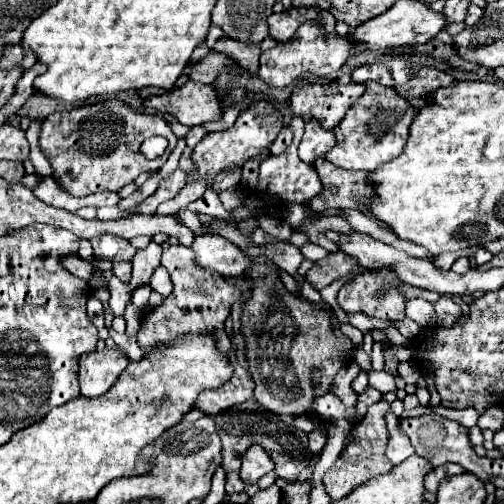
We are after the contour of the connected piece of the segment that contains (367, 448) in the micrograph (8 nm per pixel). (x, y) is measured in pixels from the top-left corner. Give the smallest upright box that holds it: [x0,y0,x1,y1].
[323,428,393,500]

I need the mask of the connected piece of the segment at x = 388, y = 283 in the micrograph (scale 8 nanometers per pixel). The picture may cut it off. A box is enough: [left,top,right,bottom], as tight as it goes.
[337,268,405,320]

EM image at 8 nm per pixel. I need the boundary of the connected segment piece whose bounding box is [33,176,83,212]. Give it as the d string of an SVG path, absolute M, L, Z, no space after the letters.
M41 176L39 182L37 182L37 186L33 188L33 194L35 194L39 200L43 200L43 202L47 202L47 204L51 204L51 206L57 206L57 208L65 208L65 210L69 210L69 212L75 212L75 210L83 208L83 206L79 206L79 204L75 202L75 200L81 200L81 198L75 198L75 196L63 192L63 190L55 184L55 180L53 180L51 176Z

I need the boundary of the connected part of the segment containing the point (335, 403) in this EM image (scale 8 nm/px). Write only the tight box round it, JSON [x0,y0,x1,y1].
[313,392,359,422]

